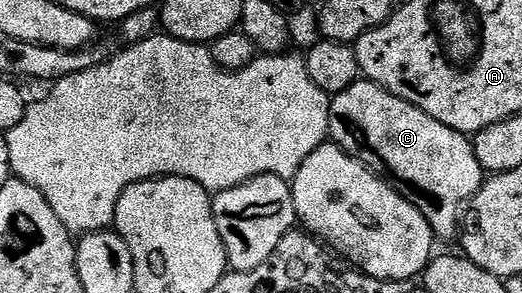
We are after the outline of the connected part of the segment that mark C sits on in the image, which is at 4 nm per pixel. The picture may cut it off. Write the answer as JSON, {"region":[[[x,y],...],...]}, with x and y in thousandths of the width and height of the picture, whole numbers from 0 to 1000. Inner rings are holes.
{"region":[[[701,270],[680,276],[661,311],[634,331],[626,451],[632,478],[651,509],[670,512],[672,495],[686,488],[688,468],[703,481],[705,502],[718,519],[720,543],[734,549],[736,570],[749,587],[747,614],[776,683],[797,700],[807,734],[814,734],[822,775],[841,816],[870,802],[872,778],[879,768],[879,710],[885,700],[889,710],[900,689],[929,614],[921,556],[914,556],[910,498],[897,457],[868,447],[868,433],[852,433],[852,420],[830,406],[830,392],[814,392],[814,379],[791,365],[791,352],[738,311],[728,290],[716,290]]]}

